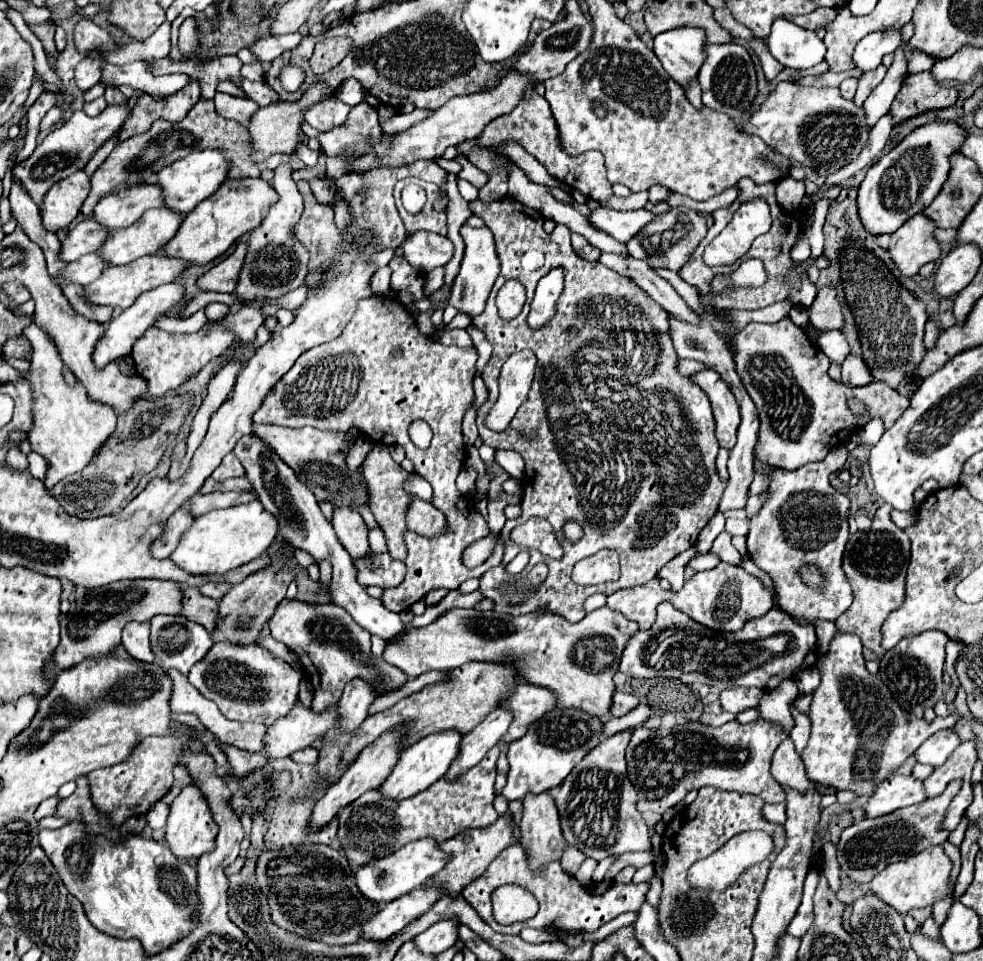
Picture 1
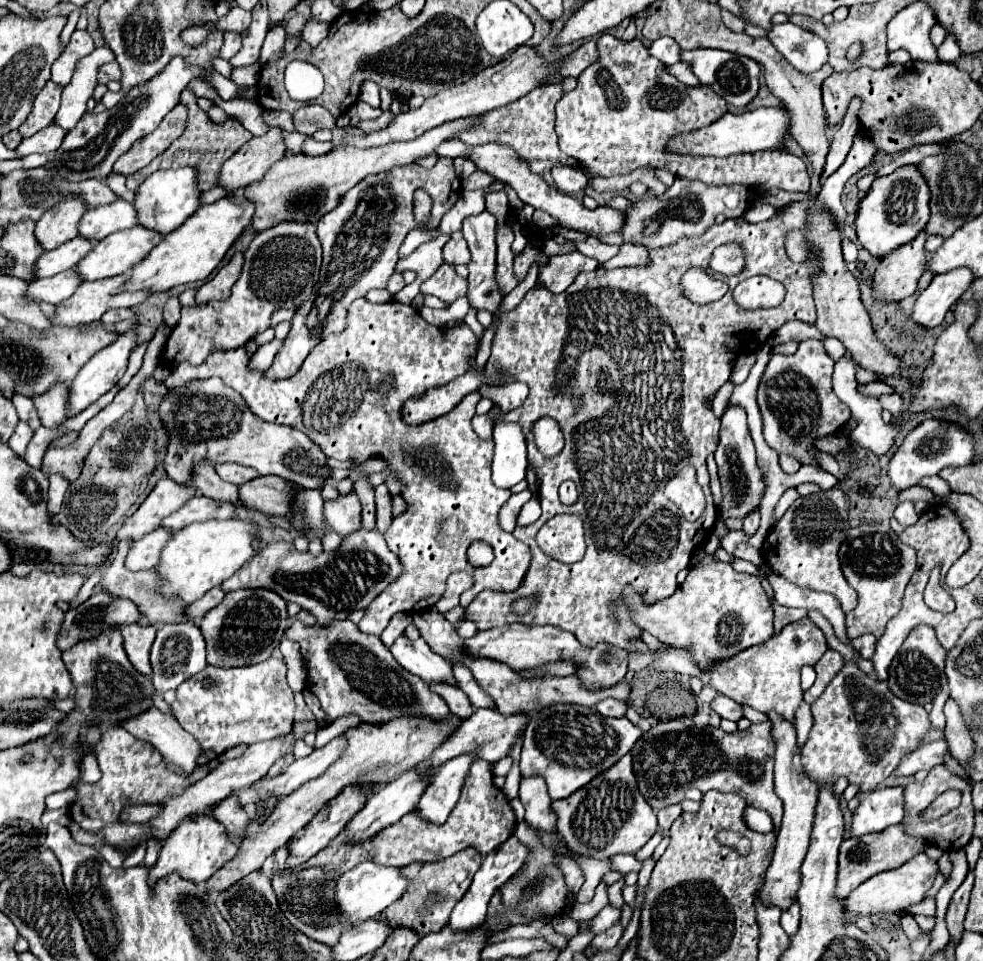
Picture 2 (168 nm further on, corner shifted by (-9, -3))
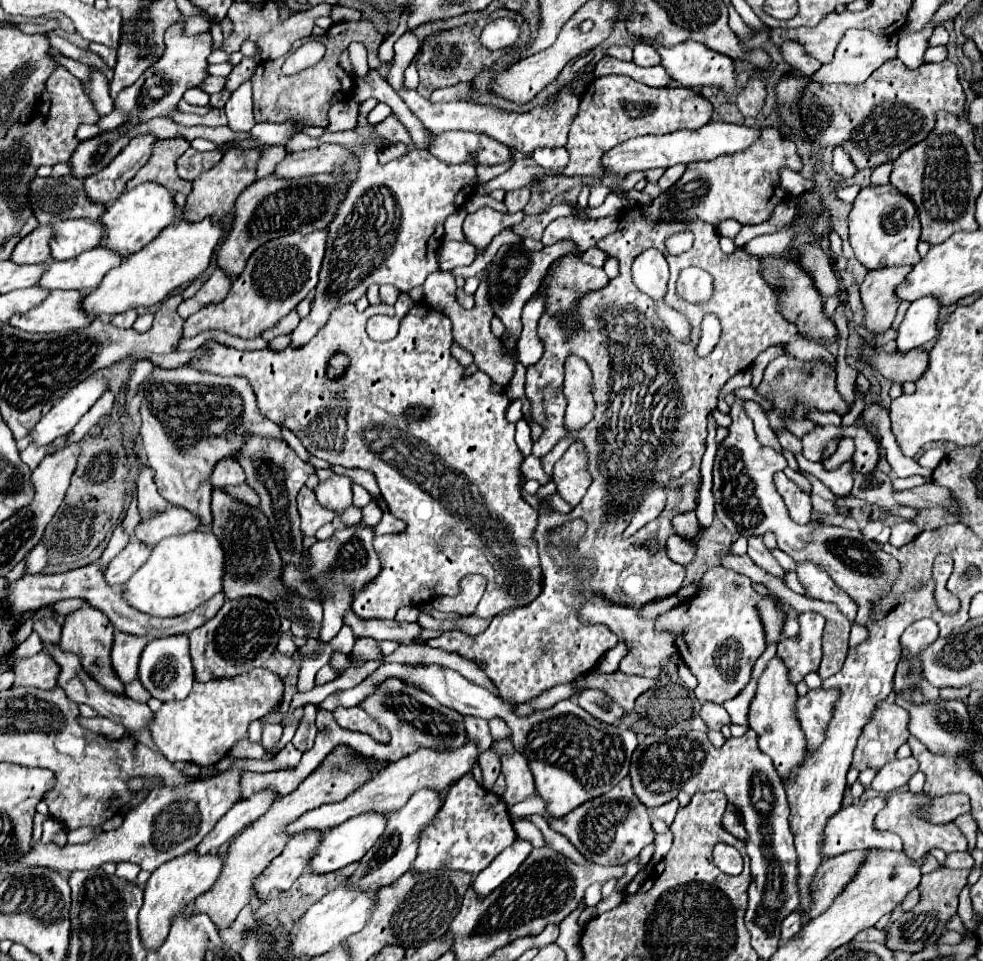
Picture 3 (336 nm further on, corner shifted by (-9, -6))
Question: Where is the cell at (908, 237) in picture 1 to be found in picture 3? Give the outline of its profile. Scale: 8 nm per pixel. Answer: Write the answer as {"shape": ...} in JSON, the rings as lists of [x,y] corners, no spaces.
{"shape":[[[883,267],[869,271],[861,285],[863,301],[863,325],[873,335],[883,335],[895,317],[899,307],[899,297],[895,297],[895,287],[905,279],[911,267]]]}

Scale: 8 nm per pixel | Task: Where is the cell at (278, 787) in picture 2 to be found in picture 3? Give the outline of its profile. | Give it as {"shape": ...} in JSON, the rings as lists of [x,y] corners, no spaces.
{"shape":[[[267,789],[261,793],[255,793],[253,797],[235,803],[229,813],[225,813],[223,819],[219,819],[219,825],[195,847],[197,855],[207,855],[207,853],[217,853],[219,847],[227,841],[231,841],[235,835],[239,835],[247,825],[257,821],[273,803],[277,801],[277,795]]]}

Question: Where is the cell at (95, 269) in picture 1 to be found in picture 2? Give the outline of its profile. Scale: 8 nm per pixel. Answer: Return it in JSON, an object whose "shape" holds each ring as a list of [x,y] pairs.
{"shape":[[[67,270],[63,274],[51,276],[51,278],[33,280],[29,284],[27,296],[31,300],[35,300],[35,302],[59,304],[59,302],[67,300],[75,292],[75,286],[79,286],[79,274],[75,274],[73,270]]]}

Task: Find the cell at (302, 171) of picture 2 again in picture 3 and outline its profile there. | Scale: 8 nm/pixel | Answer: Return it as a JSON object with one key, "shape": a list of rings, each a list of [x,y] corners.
{"shape":[[[321,173],[301,179],[277,179],[275,175],[267,175],[265,179],[249,185],[235,201],[231,231],[225,235],[223,245],[215,255],[219,269],[235,279],[245,269],[247,259],[255,249],[259,249],[259,245],[289,233],[307,235],[315,229],[325,229],[331,223],[339,203],[335,183],[335,175]]]}

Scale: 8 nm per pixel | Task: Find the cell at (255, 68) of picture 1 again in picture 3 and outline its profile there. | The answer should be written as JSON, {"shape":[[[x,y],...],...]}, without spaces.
{"shape":[[[207,77],[207,81],[203,85],[199,85],[199,89],[205,91],[207,95],[213,95],[213,93],[223,91],[223,85],[225,85],[223,77]]]}

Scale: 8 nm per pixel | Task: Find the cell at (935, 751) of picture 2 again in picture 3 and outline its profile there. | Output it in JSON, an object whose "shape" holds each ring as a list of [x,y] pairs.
{"shape":[[[907,757],[907,759],[895,759],[891,763],[887,763],[883,769],[879,769],[879,773],[875,775],[871,789],[877,793],[889,793],[895,791],[903,785],[907,785],[907,781],[911,779],[911,775],[919,769],[919,763],[915,761],[915,757]]]}

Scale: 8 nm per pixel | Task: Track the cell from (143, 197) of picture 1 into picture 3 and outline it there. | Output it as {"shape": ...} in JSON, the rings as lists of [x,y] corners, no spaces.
{"shape":[[[71,219],[71,221],[55,221],[51,225],[53,237],[49,241],[51,259],[65,261],[81,255],[99,245],[103,237],[103,225],[99,221],[89,219]]]}

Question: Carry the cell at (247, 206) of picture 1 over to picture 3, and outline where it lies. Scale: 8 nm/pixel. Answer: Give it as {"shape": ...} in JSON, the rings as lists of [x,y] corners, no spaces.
{"shape":[[[203,219],[199,223],[179,221],[177,225],[169,225],[163,229],[163,233],[159,233],[159,237],[155,237],[155,241],[151,241],[151,245],[143,247],[139,253],[129,255],[119,267],[111,269],[103,277],[101,285],[83,297],[81,309],[93,317],[107,317],[127,309],[161,303],[171,291],[203,275],[221,235],[221,223],[213,223],[211,219]]]}

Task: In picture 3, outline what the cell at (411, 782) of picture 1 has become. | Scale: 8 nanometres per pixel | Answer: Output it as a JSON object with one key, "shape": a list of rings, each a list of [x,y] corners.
{"shape":[[[363,813],[361,817],[353,817],[351,821],[345,821],[343,825],[331,829],[319,843],[319,847],[315,849],[315,855],[309,863],[311,867],[311,873],[317,873],[317,875],[323,875],[323,873],[333,873],[333,871],[339,871],[355,861],[361,861],[363,855],[375,845],[375,841],[383,835],[385,831],[385,821],[387,817],[379,813]]]}

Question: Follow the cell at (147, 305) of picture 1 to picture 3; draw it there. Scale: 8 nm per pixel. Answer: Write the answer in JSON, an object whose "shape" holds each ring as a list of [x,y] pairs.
{"shape":[[[89,377],[83,383],[75,385],[47,415],[41,417],[35,429],[31,429],[31,443],[45,447],[57,437],[67,435],[105,391],[107,383],[103,377]]]}

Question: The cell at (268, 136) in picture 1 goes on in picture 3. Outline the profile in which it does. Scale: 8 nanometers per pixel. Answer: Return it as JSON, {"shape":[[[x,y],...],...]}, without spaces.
{"shape":[[[231,149],[223,155],[221,163],[211,167],[209,171],[203,171],[195,181],[193,181],[193,191],[187,197],[185,209],[183,209],[183,219],[185,221],[203,221],[205,217],[215,217],[221,219],[227,213],[233,213],[233,203],[239,197],[251,181],[255,181],[255,165],[259,161],[259,151],[257,149]]]}

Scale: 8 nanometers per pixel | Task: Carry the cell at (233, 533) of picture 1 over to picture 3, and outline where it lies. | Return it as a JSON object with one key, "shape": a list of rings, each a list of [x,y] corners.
{"shape":[[[191,531],[159,541],[143,567],[123,585],[123,599],[153,617],[177,617],[193,611],[223,589],[225,555],[219,539],[207,531]]]}

